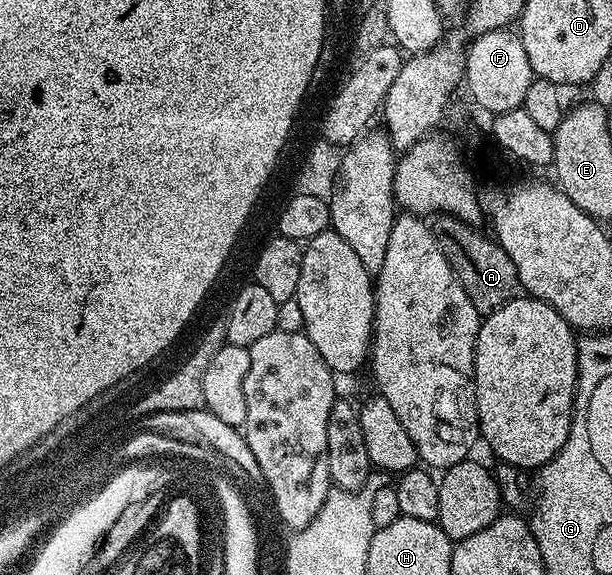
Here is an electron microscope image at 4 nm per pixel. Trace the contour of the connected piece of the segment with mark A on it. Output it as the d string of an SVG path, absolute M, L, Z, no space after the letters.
M453 214L435 217L432 229L452 272L458 277L458 283L464 288L468 300L478 309L479 315L491 314L519 293L516 264L504 252L504 248L489 233L481 234L469 222L461 222Z

